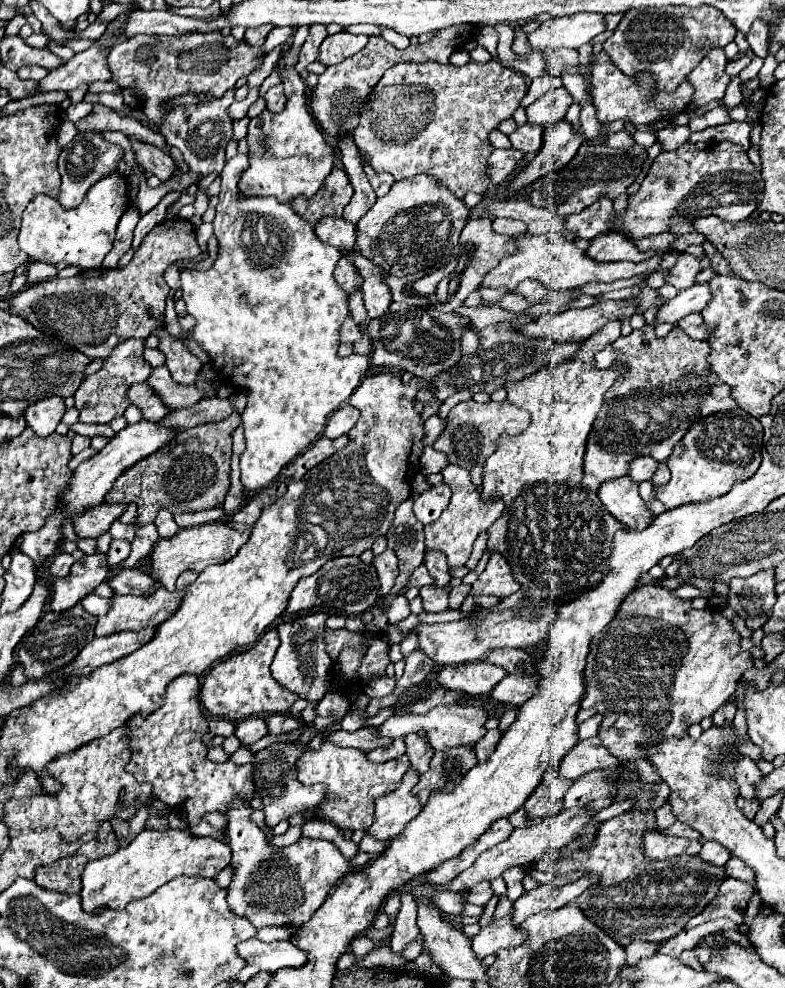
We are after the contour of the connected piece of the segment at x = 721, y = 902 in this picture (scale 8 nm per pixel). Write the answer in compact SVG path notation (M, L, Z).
M731 877L725 879L721 883L717 897L697 917L693 917L687 927L695 927L699 923L713 921L713 919L719 919L719 917L729 917L737 925L744 924L743 910L746 909L753 893L755 893L753 885L739 881L739 879L731 879Z

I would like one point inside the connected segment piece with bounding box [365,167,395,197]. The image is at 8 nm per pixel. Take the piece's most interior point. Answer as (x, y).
(381, 182)

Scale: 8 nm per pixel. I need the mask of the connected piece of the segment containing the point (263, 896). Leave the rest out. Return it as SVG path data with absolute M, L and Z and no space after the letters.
M235 799L231 803L227 839L229 847L233 847L233 883L225 889L229 907L239 917L247 917L255 929L287 925L299 927L321 907L335 881L351 871L349 861L331 841L323 839L301 837L289 847L275 847L249 815L251 807L245 801Z

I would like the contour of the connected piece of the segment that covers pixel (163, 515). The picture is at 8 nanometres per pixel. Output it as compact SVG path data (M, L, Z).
M161 509L161 511L159 511L159 515L157 515L154 524L160 538L173 537L173 535L179 531L177 523L173 521L173 513L167 511L167 509Z

